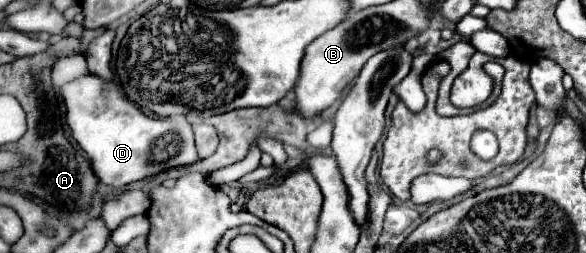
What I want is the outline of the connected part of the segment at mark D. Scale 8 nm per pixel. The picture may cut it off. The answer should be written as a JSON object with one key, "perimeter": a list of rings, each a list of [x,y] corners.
{"perimeter":[[[82,76],[62,90],[72,136],[92,160],[92,168],[108,186],[124,186],[162,170],[198,160],[192,126],[184,114],[148,118],[128,100],[116,80],[106,84],[96,76]]]}

